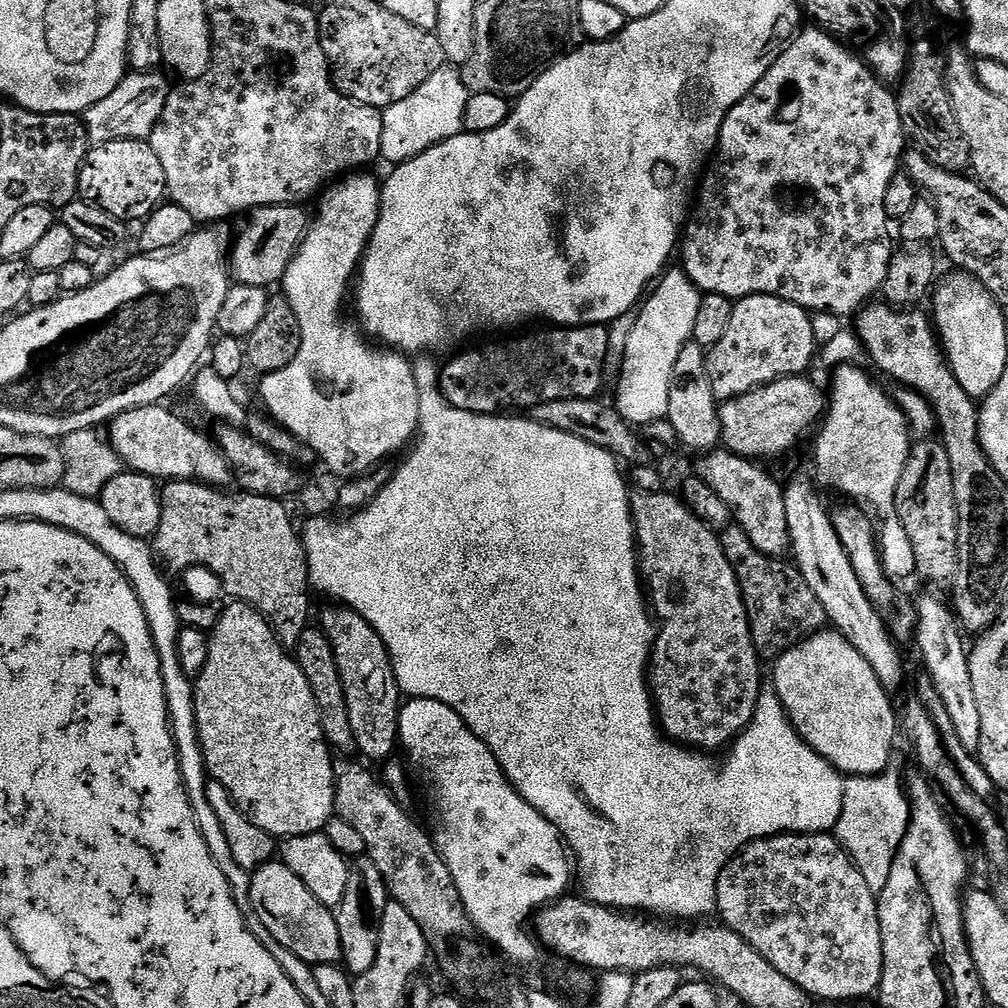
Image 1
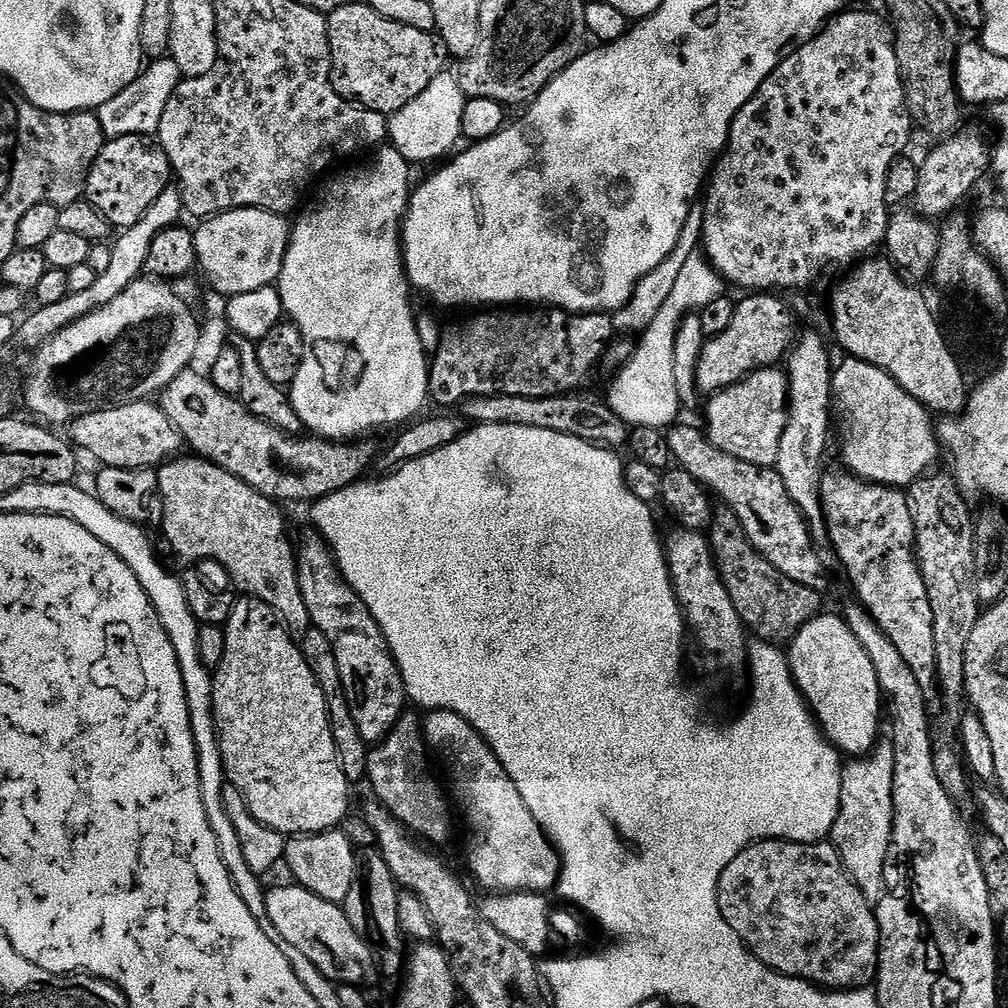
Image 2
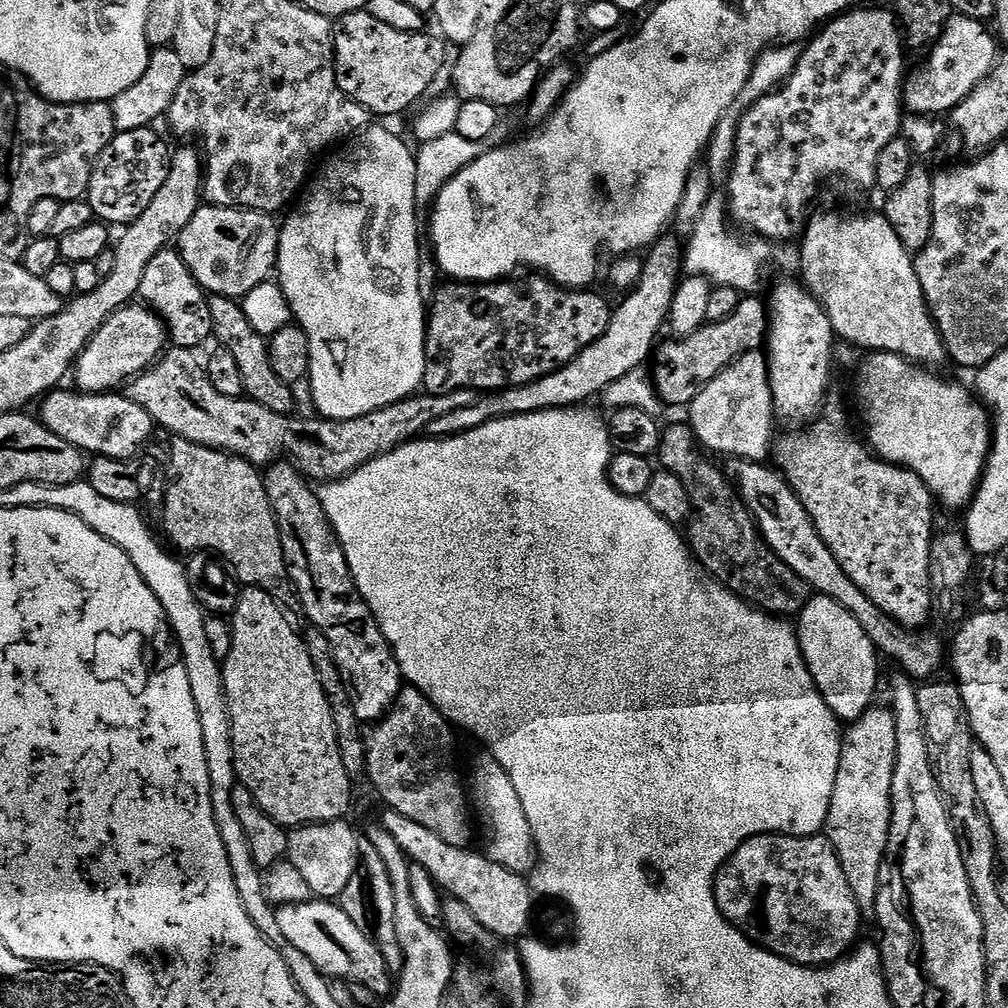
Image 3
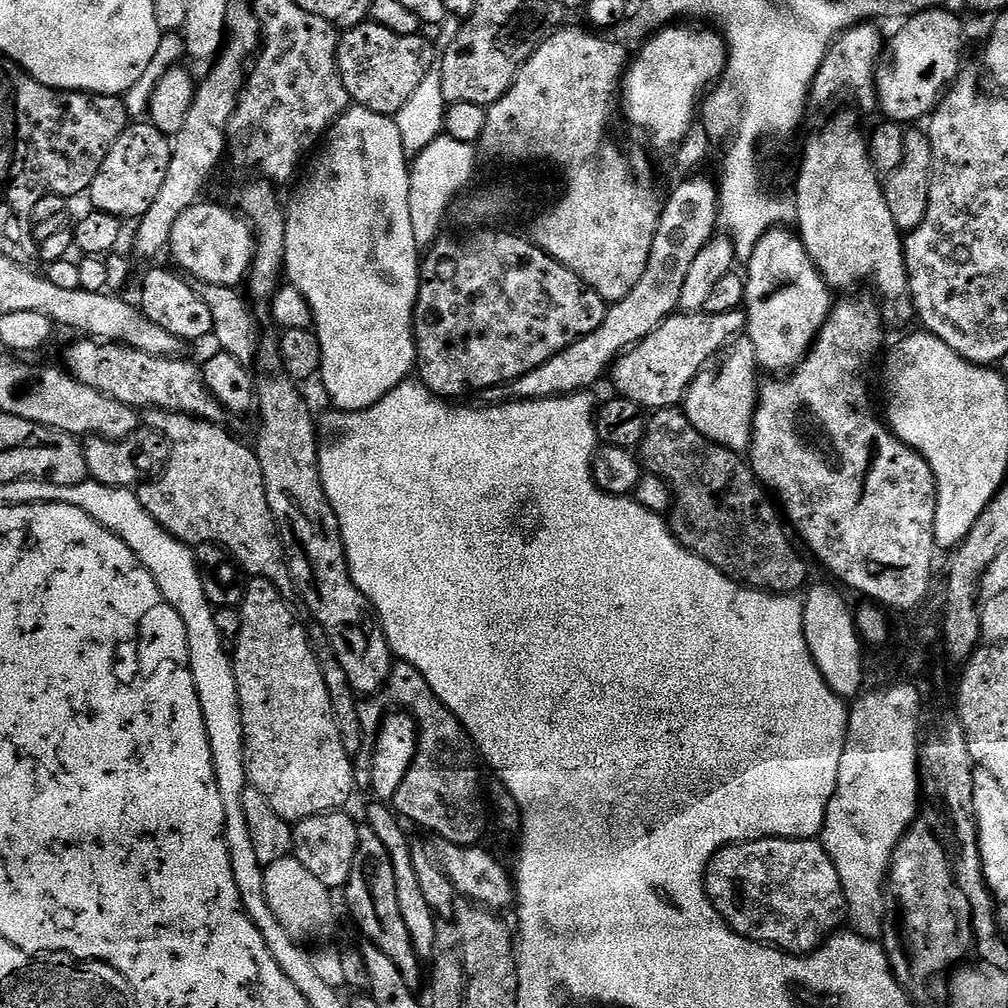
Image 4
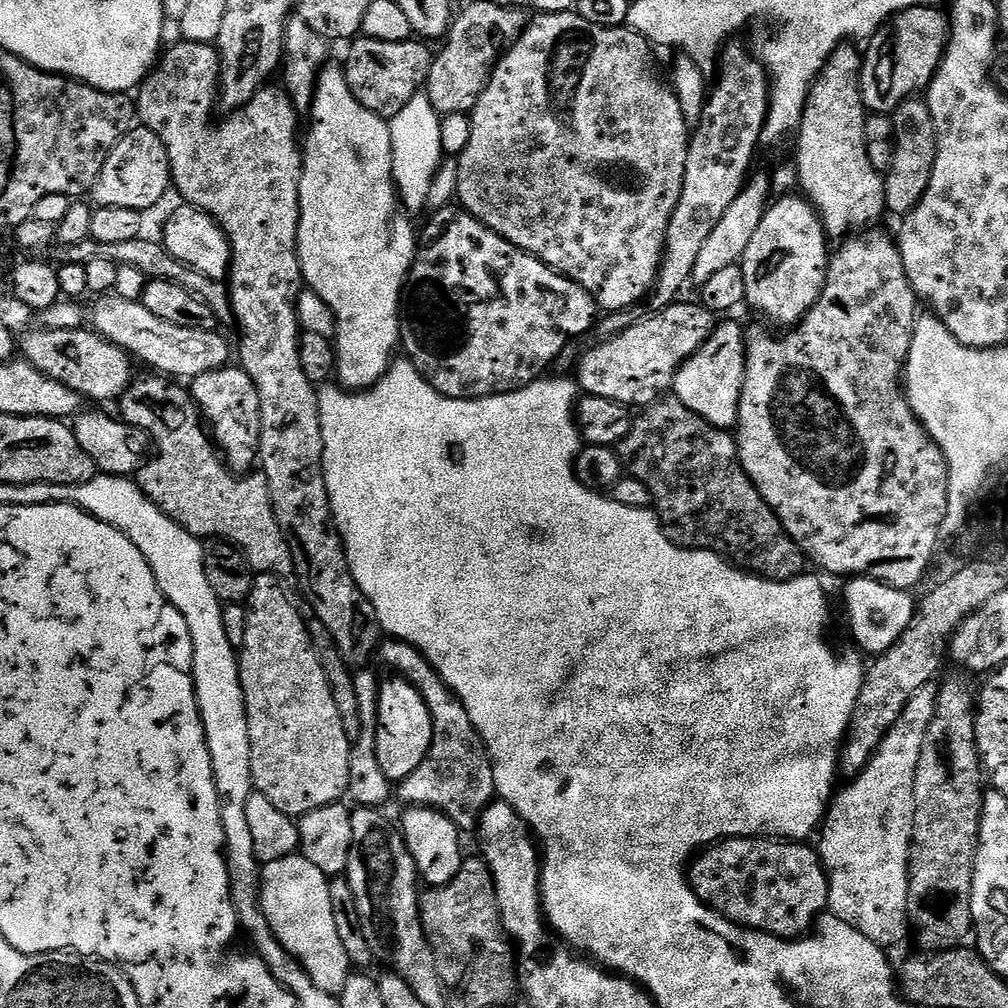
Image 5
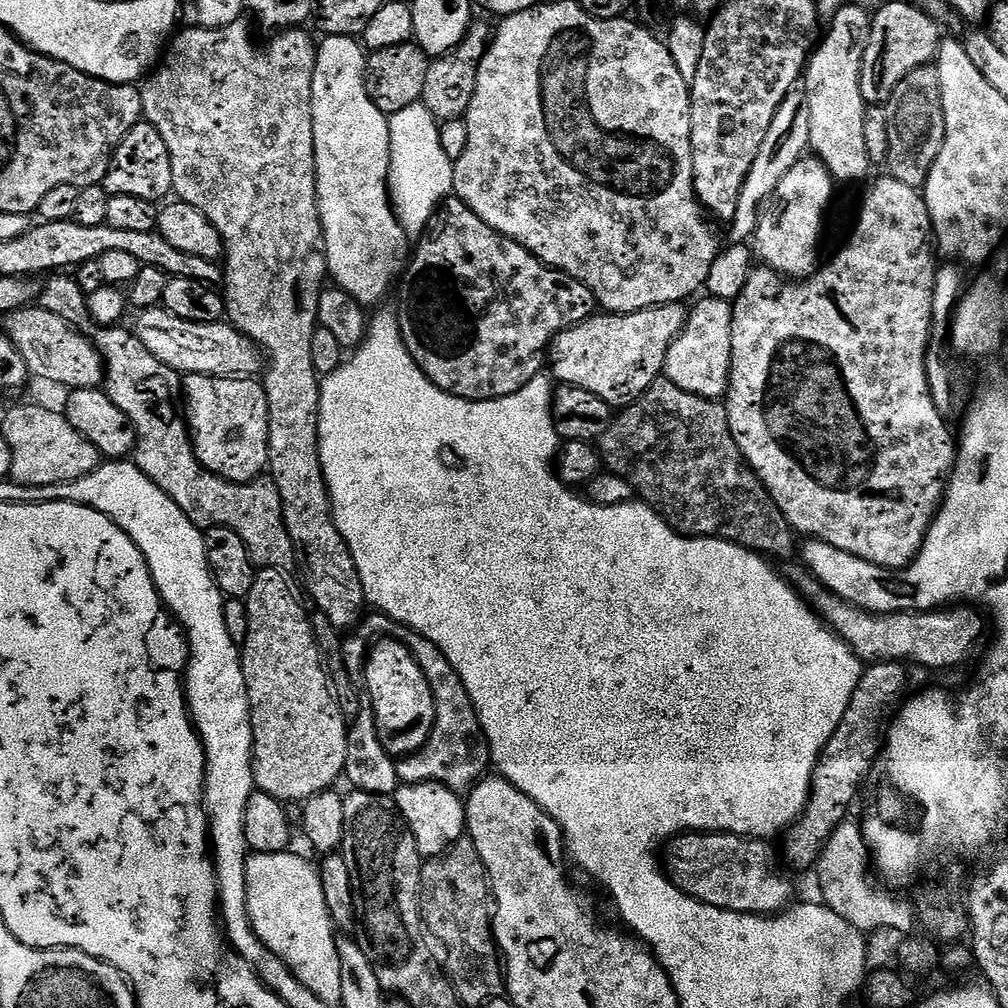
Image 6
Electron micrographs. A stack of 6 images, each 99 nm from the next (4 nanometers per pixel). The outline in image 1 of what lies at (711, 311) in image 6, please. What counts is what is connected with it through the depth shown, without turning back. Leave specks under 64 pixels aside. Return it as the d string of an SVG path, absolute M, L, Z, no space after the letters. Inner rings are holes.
M807 375L787 376L773 384L755 388L752 392L726 400L720 404L720 438L723 447L734 456L743 456L753 462L764 462L767 456L780 456L795 446L812 427L821 423L826 412L826 396L816 384L808 381Z

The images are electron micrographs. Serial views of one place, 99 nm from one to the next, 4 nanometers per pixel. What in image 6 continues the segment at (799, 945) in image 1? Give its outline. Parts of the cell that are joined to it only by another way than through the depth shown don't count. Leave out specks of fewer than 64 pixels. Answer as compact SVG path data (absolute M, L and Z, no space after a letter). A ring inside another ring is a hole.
M690 832L667 841L662 852L662 867L679 892L706 906L714 906L731 912L745 912L751 916L771 916L784 912L793 900L792 884L784 880L783 874L780 873L781 865L778 863L777 849L775 852L768 844L771 843L767 839L749 838L744 834Z

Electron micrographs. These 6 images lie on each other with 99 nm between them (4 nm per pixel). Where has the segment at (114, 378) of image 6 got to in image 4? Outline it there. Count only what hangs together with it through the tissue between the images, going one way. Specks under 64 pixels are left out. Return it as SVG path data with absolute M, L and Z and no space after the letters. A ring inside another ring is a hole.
M148 410L143 413L142 420L152 431L161 433L170 445L170 455L163 465L165 468L160 480L153 484L144 482L139 485L138 495L145 510L184 544L218 544L231 554L241 569L245 568L249 572L249 577L268 580L281 592L291 593L294 581L284 558L284 543L280 540L276 520L268 505L264 471L255 451L249 445L247 448L239 444L224 426L212 424L209 420L198 420L194 416L184 416L180 412Z

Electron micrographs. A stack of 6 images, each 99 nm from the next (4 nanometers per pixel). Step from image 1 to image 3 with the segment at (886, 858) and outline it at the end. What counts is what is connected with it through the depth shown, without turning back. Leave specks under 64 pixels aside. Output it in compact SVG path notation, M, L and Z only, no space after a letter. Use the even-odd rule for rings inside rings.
M873 706L864 711L856 720L851 721L842 732L842 750L840 751L840 761L838 762L838 778L834 782L834 794L830 798L830 810L824 823L824 832L828 841L834 846L838 854L838 862L842 862L842 870L846 870L846 882L850 882L850 890L854 890L854 898L858 902L861 913L872 914L876 911L876 899L880 893L880 868L886 863L886 853L888 850L888 831L892 821L892 783L894 782L894 764L896 762L896 747L898 746L898 734L896 733L896 718L891 707Z

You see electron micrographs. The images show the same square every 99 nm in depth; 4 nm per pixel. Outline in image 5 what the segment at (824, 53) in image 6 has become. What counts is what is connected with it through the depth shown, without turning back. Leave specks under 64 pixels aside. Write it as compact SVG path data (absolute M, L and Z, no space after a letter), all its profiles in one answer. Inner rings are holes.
M845 42L832 51L826 66L816 76L812 89L808 92L808 101L804 107L804 117L796 140L796 164L794 171L801 193L810 201L813 208L820 213L820 220L829 237L847 237L857 230L867 229L880 215L885 215L884 176L874 166L870 166L870 154L866 154L866 134L864 122L866 109L860 93L861 49L852 42Z

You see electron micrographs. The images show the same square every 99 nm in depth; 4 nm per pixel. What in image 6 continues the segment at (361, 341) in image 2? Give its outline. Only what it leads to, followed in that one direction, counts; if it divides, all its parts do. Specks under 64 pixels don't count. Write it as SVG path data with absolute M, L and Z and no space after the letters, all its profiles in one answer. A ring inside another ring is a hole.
M325 35L323 39L324 41L322 39L319 41L316 49L316 65L314 66L314 82L312 83L312 109L314 110L314 166L316 167L316 185L318 186L318 210L320 211L320 224L324 227L324 261L328 263L328 276L331 279L336 279L333 280L335 287L340 288L348 296L351 296L357 305L365 306L364 304L378 303L391 288L393 291L394 285L397 283L398 277L401 275L402 269L405 267L406 261L410 256L410 248L408 252L408 240L410 240L410 236L409 233L405 232L404 227L400 225L400 219L396 217L396 210L392 207L390 199L388 190L388 171L390 170L390 130L388 129L388 116L382 110L378 110L378 106L374 106L374 102L368 93L368 56L366 55L366 49L363 43L354 36Z

